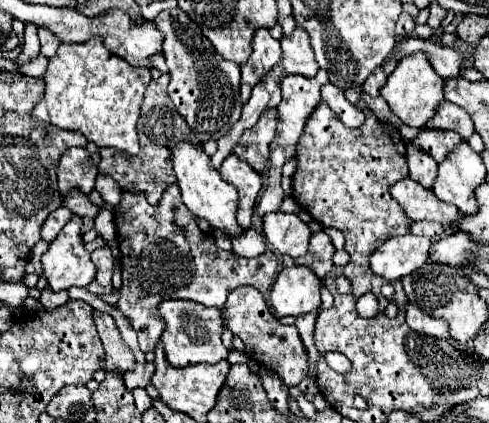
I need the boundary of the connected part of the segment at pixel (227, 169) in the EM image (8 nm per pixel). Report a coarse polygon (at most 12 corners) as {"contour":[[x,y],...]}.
{"contour":[[230,154],[220,176],[238,190],[236,220],[250,228],[260,174]]}

